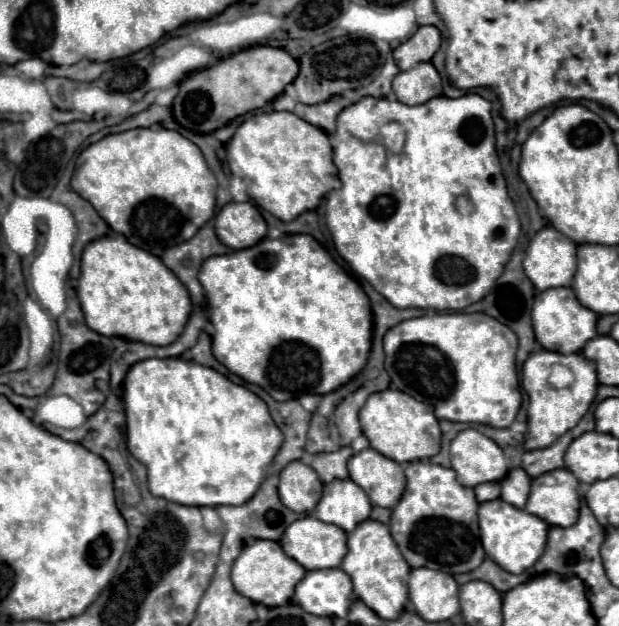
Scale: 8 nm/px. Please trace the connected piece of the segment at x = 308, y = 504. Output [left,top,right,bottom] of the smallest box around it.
[278,462,322,512]

